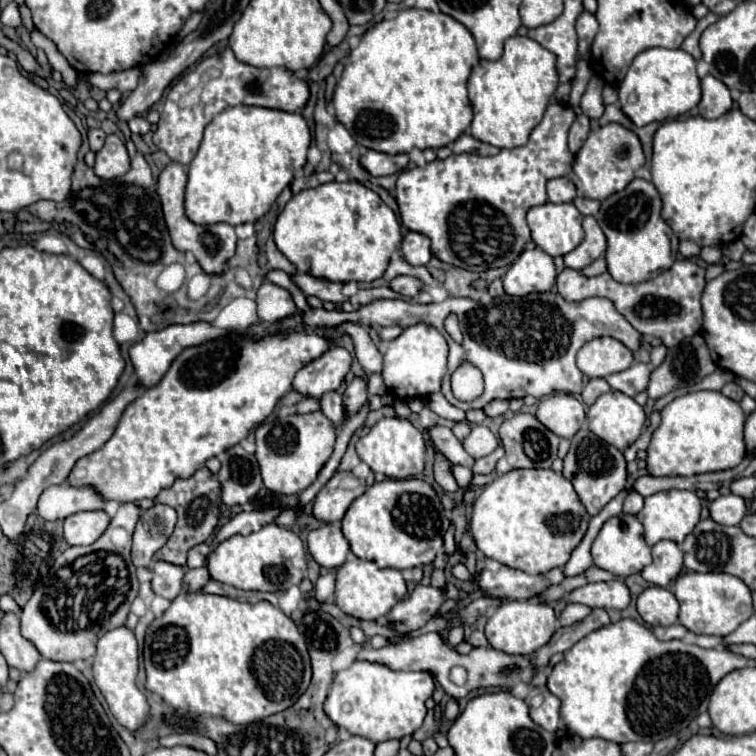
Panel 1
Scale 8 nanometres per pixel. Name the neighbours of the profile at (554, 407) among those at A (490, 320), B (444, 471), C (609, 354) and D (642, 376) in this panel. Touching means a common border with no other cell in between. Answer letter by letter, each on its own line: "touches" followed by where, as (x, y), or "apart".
A: touches (558, 393)
B: apart
C: apart
D: apart

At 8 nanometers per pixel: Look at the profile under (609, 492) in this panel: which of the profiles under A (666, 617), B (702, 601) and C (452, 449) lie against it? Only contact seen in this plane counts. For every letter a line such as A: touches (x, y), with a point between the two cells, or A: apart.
A: apart
B: apart
C: apart

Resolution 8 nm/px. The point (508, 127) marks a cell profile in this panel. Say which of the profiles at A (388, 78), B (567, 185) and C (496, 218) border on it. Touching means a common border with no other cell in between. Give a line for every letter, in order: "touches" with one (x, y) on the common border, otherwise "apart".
A: touches (468, 99)
B: apart
C: touches (530, 131)

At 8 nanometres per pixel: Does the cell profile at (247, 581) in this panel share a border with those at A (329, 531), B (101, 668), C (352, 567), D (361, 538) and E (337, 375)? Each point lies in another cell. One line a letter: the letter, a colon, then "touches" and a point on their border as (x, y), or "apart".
A: touches (306, 550)
B: apart
C: apart
D: apart
E: apart

